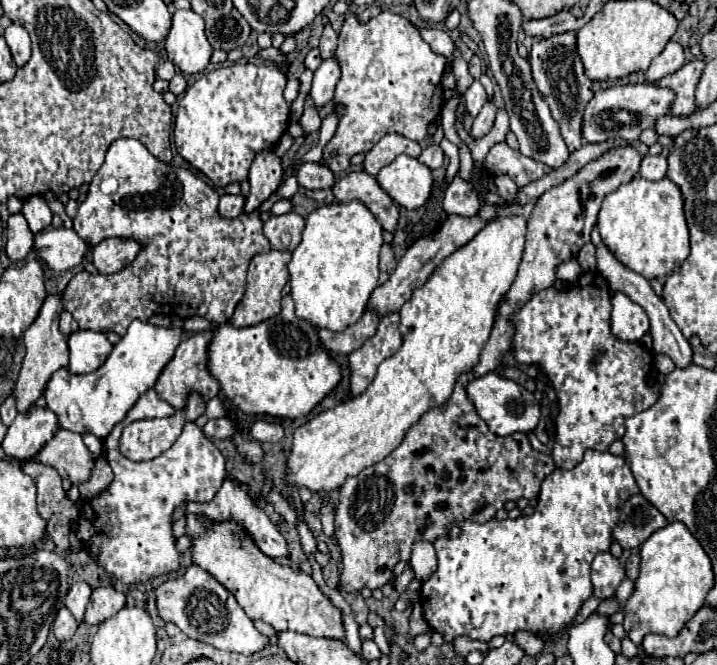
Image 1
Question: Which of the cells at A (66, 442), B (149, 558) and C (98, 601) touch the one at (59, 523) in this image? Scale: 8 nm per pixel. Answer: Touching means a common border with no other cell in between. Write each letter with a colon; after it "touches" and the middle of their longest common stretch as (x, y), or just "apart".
A: touches (50, 465)
B: touches (79, 510)
C: apart

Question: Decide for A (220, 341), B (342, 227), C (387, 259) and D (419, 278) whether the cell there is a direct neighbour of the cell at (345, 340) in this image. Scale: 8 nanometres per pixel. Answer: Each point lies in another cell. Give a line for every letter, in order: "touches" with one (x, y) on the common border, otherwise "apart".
A: touches (321, 345)
B: touches (344, 328)
C: apart
D: touches (374, 312)

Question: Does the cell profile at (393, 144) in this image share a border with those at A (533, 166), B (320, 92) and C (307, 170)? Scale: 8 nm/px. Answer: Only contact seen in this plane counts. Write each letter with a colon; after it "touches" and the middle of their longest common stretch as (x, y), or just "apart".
A: apart
B: apart
C: apart

